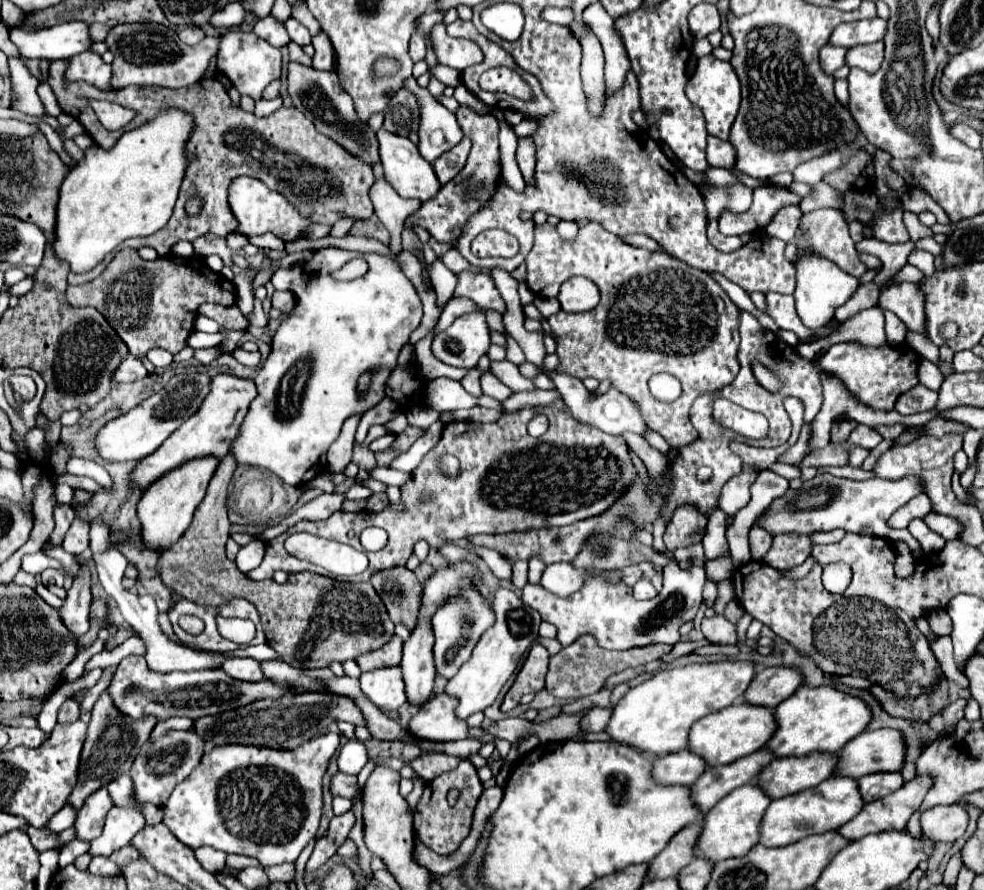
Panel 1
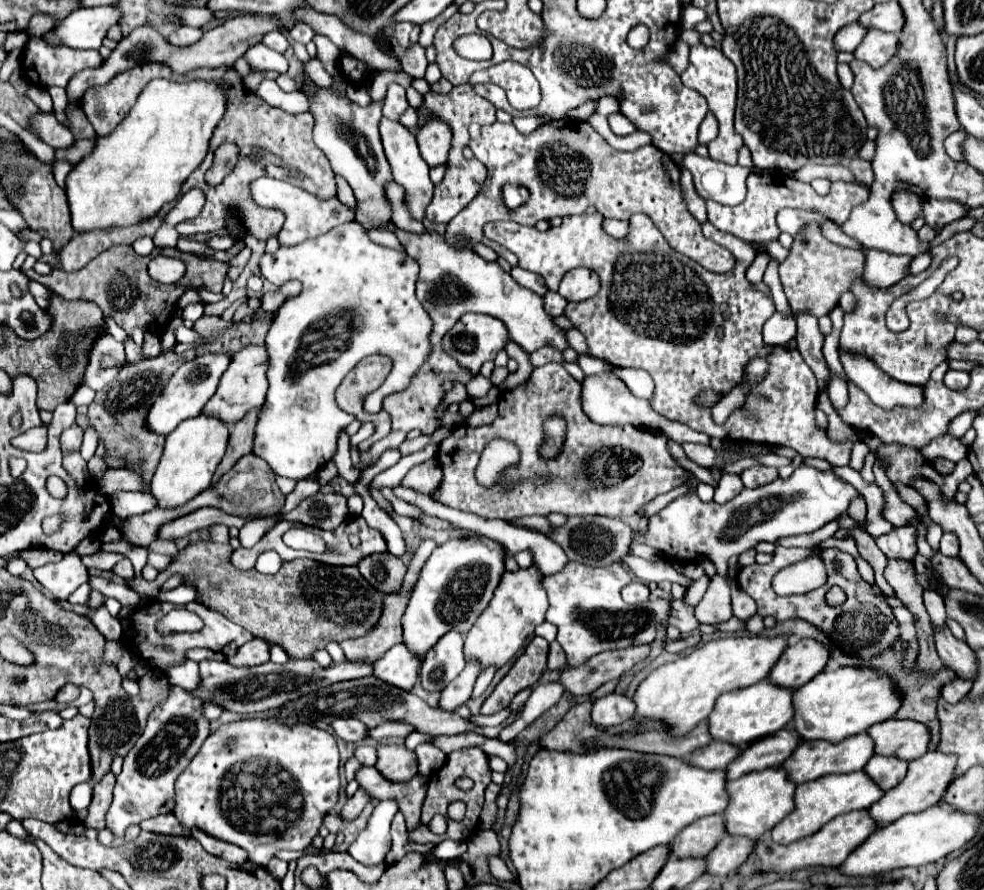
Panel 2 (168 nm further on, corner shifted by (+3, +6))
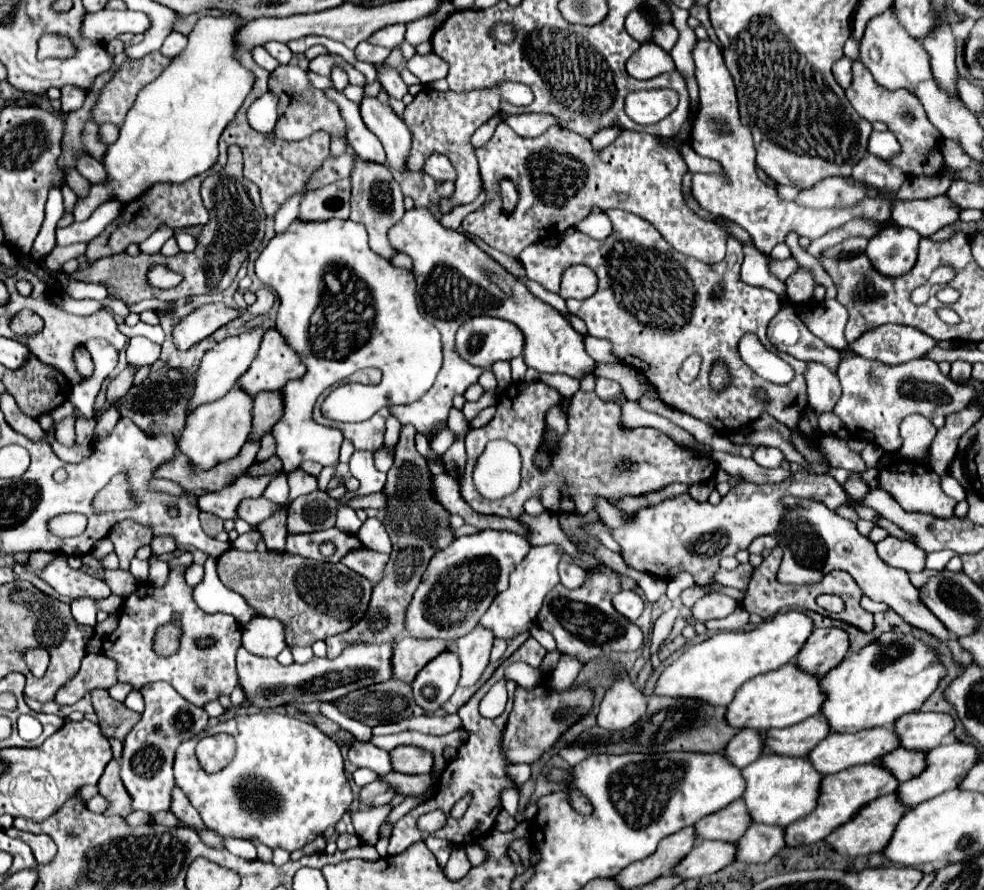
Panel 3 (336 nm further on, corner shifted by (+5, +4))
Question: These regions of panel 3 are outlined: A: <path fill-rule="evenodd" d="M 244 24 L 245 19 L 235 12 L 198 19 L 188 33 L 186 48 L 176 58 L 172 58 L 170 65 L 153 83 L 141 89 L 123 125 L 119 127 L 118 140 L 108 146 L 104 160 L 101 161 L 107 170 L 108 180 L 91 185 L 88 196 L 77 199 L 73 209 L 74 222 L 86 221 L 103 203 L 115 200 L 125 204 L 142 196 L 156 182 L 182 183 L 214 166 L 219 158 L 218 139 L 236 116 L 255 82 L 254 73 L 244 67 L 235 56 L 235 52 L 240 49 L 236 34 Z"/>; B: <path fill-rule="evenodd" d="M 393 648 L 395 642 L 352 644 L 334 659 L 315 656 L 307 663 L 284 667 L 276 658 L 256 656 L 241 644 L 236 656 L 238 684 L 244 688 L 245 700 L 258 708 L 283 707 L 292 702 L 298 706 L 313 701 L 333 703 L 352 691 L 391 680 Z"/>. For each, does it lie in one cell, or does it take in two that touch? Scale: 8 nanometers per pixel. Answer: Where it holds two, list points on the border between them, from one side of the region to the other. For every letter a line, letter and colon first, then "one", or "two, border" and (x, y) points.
A: one
B: one

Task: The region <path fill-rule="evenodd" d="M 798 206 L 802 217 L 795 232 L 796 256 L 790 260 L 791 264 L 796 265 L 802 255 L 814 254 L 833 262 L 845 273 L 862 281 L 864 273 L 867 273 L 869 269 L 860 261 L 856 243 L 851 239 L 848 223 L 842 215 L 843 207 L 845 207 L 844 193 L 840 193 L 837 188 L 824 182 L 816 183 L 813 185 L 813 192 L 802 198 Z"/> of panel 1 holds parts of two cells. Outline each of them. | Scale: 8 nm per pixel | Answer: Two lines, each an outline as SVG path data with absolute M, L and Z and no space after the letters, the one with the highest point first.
M824 182L813 185L813 192L802 198L798 204L802 214L810 213L819 208L833 208L843 212L845 207L844 193Z
M819 208L810 213L802 214L802 217L795 232L794 244L796 244L796 256L790 260L791 264L796 265L802 255L814 254L823 257L848 273L850 276L862 281L864 273L869 269L860 261L856 250L856 243L849 235L848 223L844 219L842 212L833 208Z

